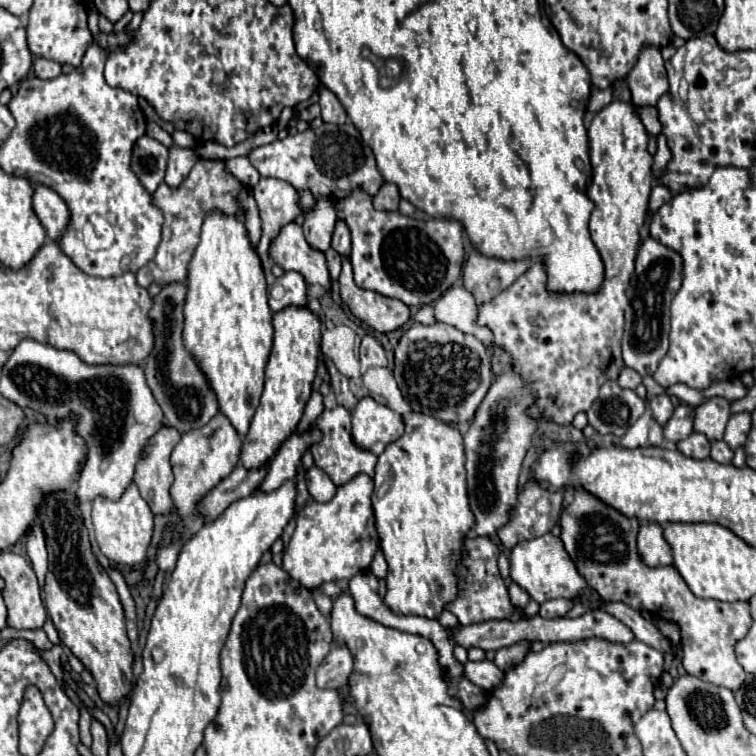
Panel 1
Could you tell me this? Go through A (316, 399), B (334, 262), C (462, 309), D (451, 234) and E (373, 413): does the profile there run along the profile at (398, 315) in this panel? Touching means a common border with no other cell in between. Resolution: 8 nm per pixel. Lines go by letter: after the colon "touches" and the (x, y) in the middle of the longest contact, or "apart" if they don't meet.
A: apart
B: touches (340, 271)
C: apart
D: touches (374, 290)
E: apart

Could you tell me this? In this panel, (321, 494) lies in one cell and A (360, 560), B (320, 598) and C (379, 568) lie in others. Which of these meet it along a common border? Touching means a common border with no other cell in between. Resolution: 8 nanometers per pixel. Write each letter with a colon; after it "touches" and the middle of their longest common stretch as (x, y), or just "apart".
A: touches (327, 500)
B: apart
C: apart

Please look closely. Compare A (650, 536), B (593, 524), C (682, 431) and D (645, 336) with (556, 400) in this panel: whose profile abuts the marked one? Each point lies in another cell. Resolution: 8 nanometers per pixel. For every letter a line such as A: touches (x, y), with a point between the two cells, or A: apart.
A: apart
B: apart
C: apart
D: touches (625, 308)

